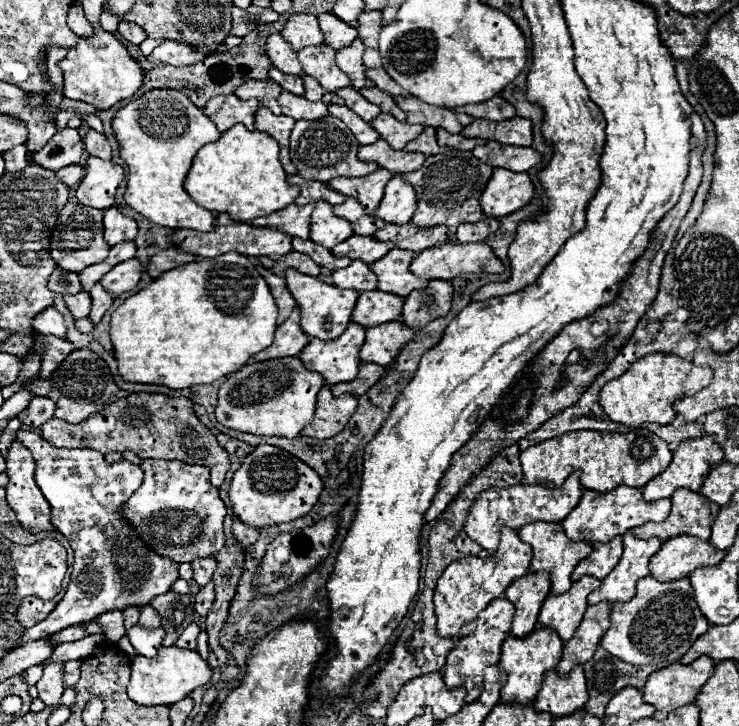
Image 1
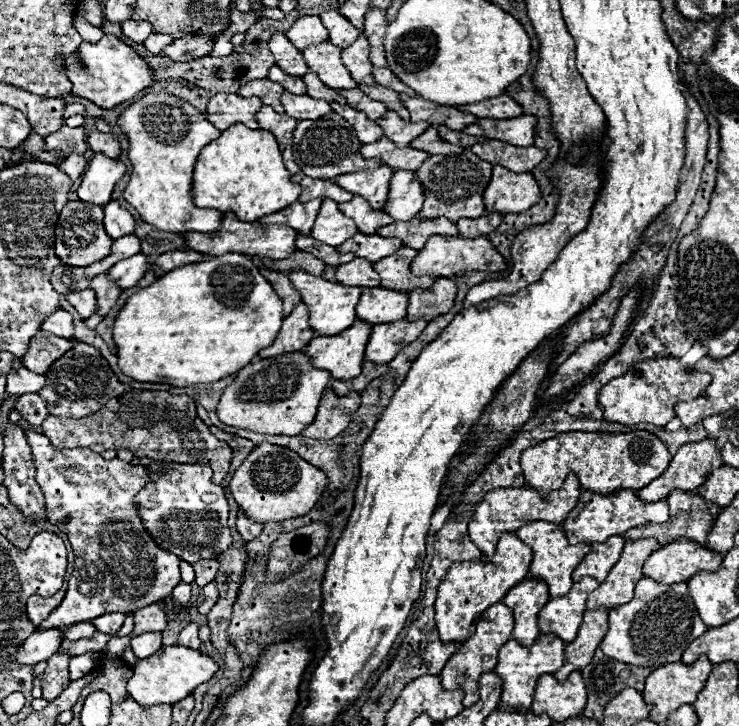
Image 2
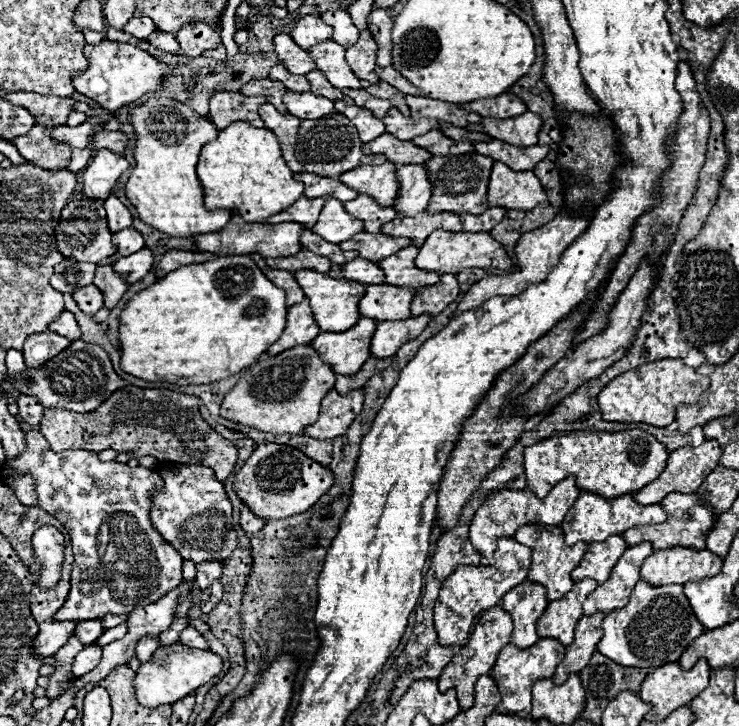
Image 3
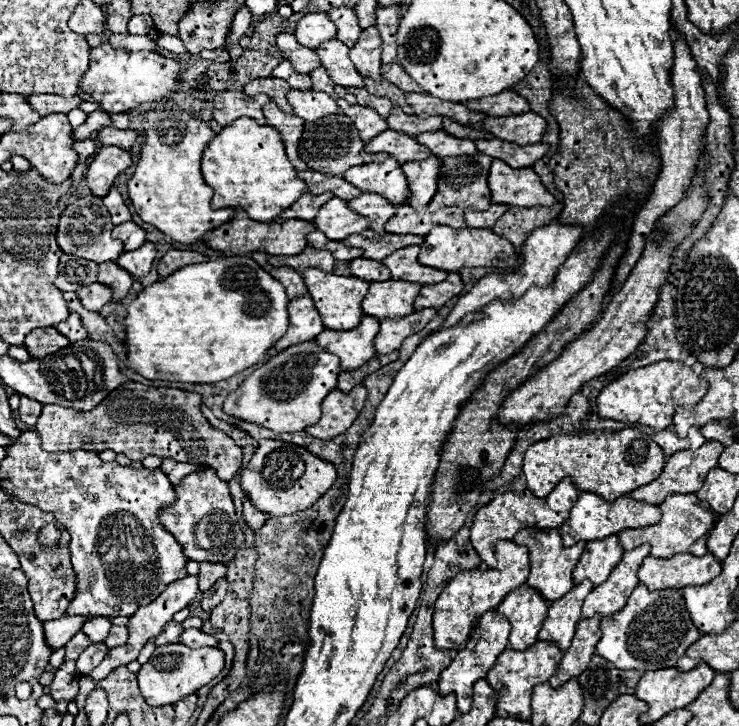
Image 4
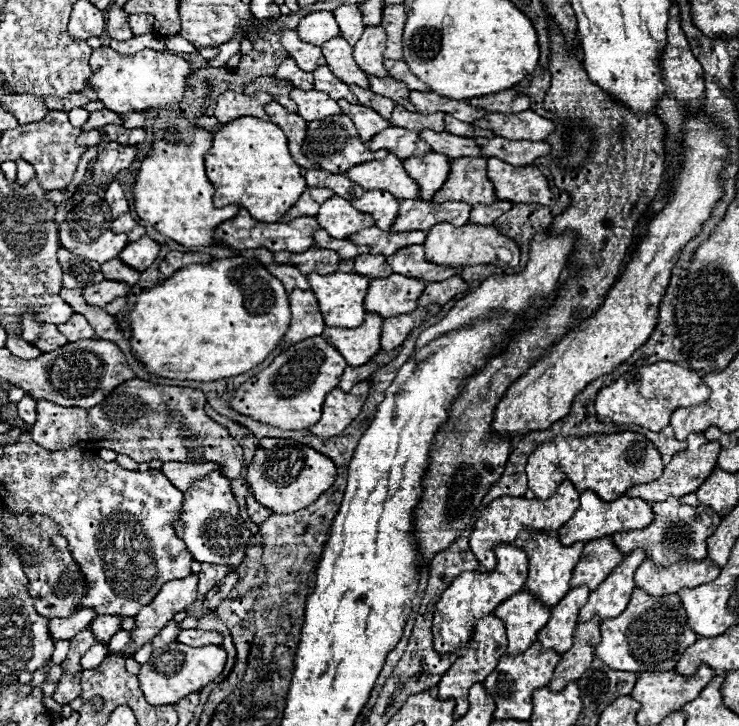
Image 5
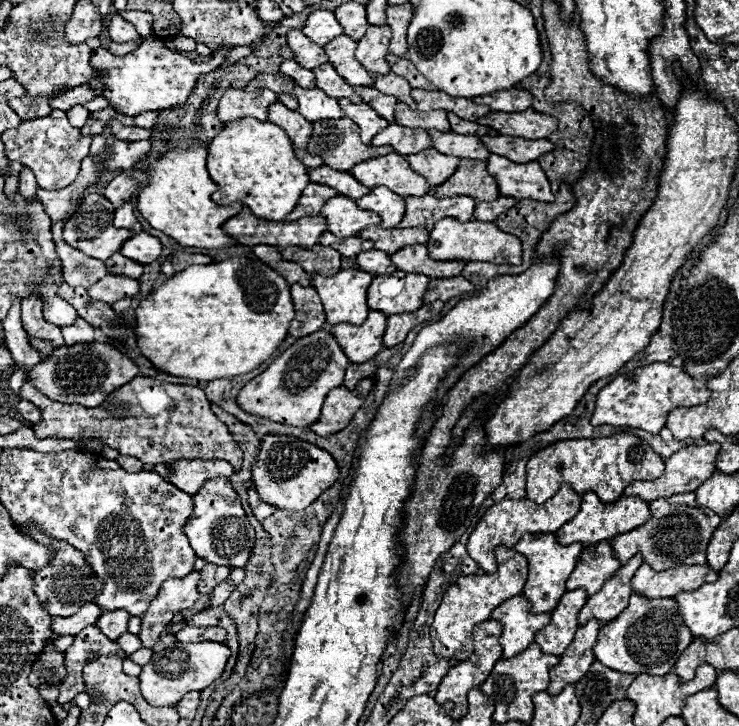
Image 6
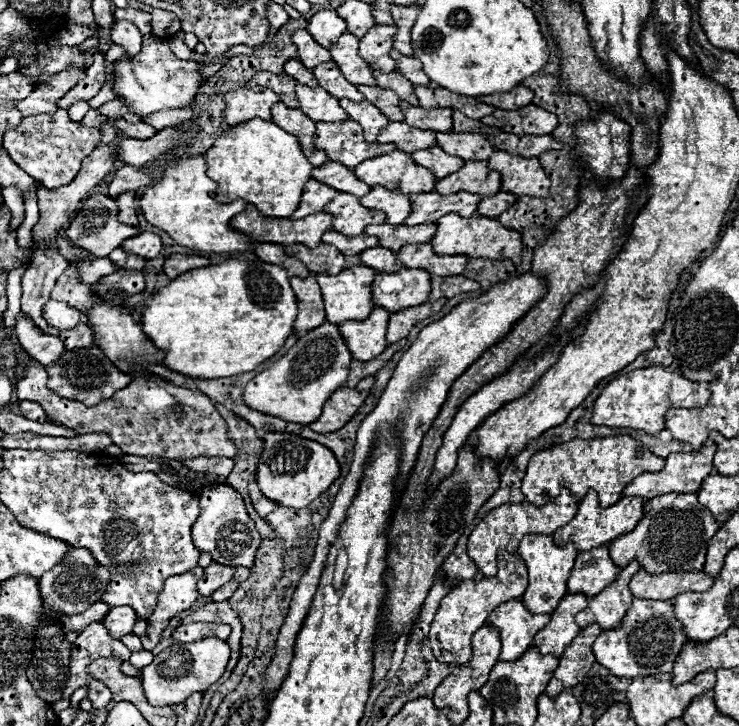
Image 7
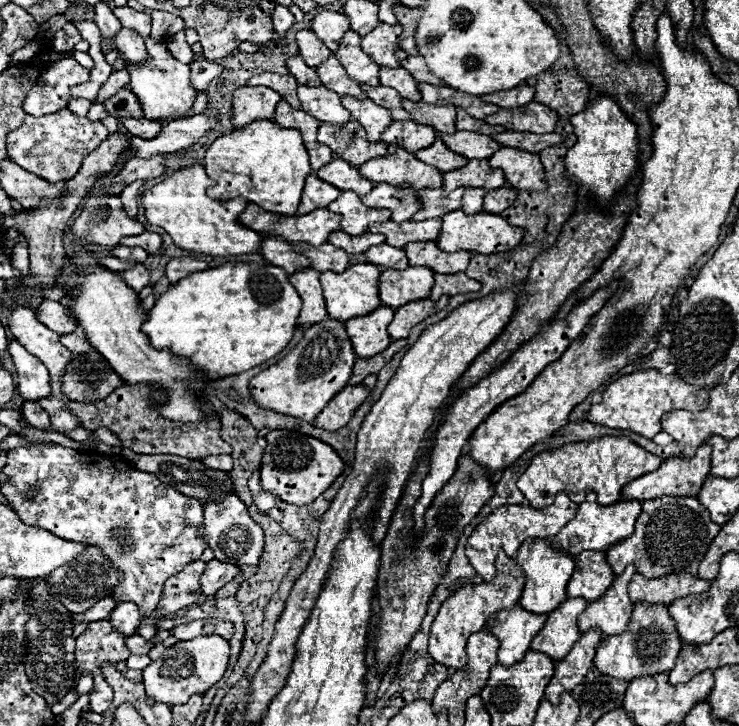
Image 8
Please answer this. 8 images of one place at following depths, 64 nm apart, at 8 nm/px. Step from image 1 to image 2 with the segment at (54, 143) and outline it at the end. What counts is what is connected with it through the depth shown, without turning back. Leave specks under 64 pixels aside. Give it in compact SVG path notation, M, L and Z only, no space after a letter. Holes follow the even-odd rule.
M62 126L58 132L46 138L46 150L50 154L60 154L60 160L66 160L72 154L84 154L88 150L86 144L86 130L80 128L70 128Z

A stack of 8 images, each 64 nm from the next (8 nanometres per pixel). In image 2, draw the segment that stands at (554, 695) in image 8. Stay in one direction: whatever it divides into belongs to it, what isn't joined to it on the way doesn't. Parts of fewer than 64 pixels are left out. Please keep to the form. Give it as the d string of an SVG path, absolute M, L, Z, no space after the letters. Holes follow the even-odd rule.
M606 608L586 610L584 620L578 628L578 636L566 644L564 666L554 676L562 682L572 670L580 670L584 668L584 664L590 664L594 650L600 646L606 630L608 630L608 610Z

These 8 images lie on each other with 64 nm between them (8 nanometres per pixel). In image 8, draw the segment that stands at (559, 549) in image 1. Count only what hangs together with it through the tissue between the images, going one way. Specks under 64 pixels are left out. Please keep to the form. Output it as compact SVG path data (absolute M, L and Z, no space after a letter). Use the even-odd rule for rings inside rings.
M528 538L518 550L516 562L526 572L526 586L524 594L520 598L520 606L534 614L550 614L556 610L568 596L566 596L566 584L574 572L574 558L568 556L568 552L556 552L550 546L550 538Z

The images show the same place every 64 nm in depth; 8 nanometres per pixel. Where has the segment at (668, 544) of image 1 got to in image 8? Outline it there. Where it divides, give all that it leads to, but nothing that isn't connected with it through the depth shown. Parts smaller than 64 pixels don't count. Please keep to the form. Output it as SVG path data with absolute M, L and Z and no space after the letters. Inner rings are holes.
M634 574L632 582L628 584L628 594L632 602L652 602L652 604L672 604L672 600L688 596L688 594L702 594L710 588L710 582L698 578L694 574L666 574L662 578L644 578L642 574Z

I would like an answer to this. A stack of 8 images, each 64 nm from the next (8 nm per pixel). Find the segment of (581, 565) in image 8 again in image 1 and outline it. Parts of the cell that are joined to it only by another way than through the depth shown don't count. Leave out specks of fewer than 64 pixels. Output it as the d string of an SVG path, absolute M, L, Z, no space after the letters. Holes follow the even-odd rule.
M616 536L616 540L610 540L608 544L594 542L594 552L578 564L578 568L572 572L572 582L578 582L582 576L594 576L598 580L604 580L608 572L618 564L622 556L622 538Z

